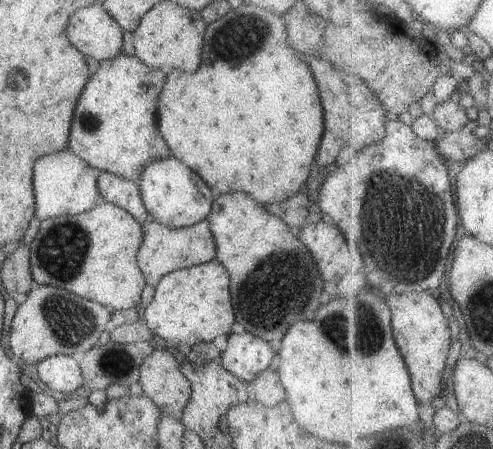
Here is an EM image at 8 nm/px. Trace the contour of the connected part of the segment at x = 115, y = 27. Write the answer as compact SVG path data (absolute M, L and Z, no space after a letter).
M98 2L76 10L68 18L67 38L71 46L97 61L122 54L122 34L122 28Z

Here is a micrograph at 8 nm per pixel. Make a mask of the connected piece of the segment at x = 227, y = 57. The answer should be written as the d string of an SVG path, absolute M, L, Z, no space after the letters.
M241 3L236 8L230 8L219 19L206 24L203 42L202 59L195 72L185 72L173 69L166 75L166 81L158 94L158 109L156 112L156 123L160 135L167 144L170 154L188 166L193 172L203 179L204 183L212 190L214 196L225 194L225 192L241 191L251 195L260 205L272 202L281 202L303 188L307 174L312 164L324 132L324 114L317 86L313 82L313 76L309 68L295 56L295 52L289 48L286 37L286 24L281 15L259 8L252 4Z

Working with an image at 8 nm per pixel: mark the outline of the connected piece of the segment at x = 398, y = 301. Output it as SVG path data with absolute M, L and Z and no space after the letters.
M424 291L403 294L389 294L385 296L387 304L392 310L392 327L394 337L405 357L410 370L414 391L420 404L429 404L439 396L443 386L443 374L450 359L452 347L449 319L439 304L439 297L435 293L425 294Z

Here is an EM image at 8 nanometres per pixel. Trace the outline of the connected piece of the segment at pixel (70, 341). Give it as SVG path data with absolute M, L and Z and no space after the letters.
M33 285L25 301L16 306L7 344L13 359L30 369L51 355L80 356L96 344L99 334L110 328L110 313L101 304L49 285Z

